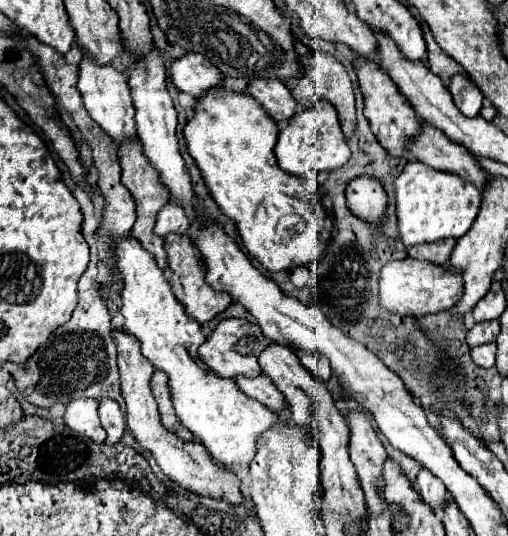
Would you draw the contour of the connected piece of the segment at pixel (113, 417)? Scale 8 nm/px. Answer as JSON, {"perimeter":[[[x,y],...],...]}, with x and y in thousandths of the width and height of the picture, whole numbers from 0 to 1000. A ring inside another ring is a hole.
{"perimeter":[[[197,743],[193,746],[193,772],[197,772],[197,787],[201,799],[209,802],[209,828],[228,828],[240,810],[244,810],[244,795],[248,795],[248,780],[236,769],[232,750],[224,750],[220,743]]]}

